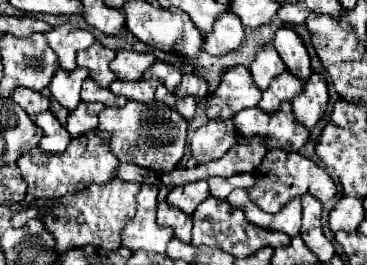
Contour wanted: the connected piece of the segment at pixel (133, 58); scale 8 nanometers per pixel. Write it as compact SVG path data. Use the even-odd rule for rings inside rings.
M117 52L115 60L111 62L111 70L115 72L117 80L141 80L143 72L155 64L153 54L139 54L139 52Z

